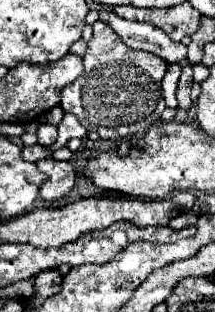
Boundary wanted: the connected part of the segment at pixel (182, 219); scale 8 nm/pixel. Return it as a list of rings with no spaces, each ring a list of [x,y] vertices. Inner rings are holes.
[[[188,211],[188,213],[180,213],[180,215],[172,217],[170,223],[168,223],[168,227],[170,229],[184,229],[184,227],[196,225],[196,221],[198,221],[198,215],[194,215],[192,211]]]

